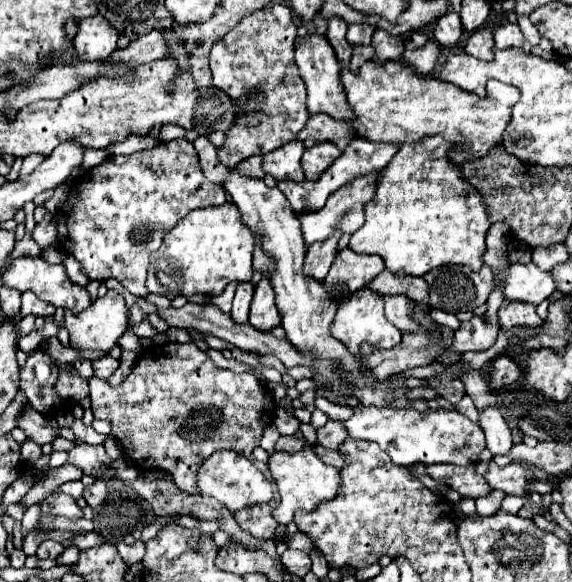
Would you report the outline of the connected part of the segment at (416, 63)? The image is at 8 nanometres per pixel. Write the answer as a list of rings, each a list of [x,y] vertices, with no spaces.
[[[412,40],[406,42],[406,50],[404,50],[404,62],[408,62],[418,74],[430,74],[434,72],[434,68],[440,64],[438,62],[440,56],[440,48],[436,42],[426,42],[422,48],[416,48],[412,44]]]

